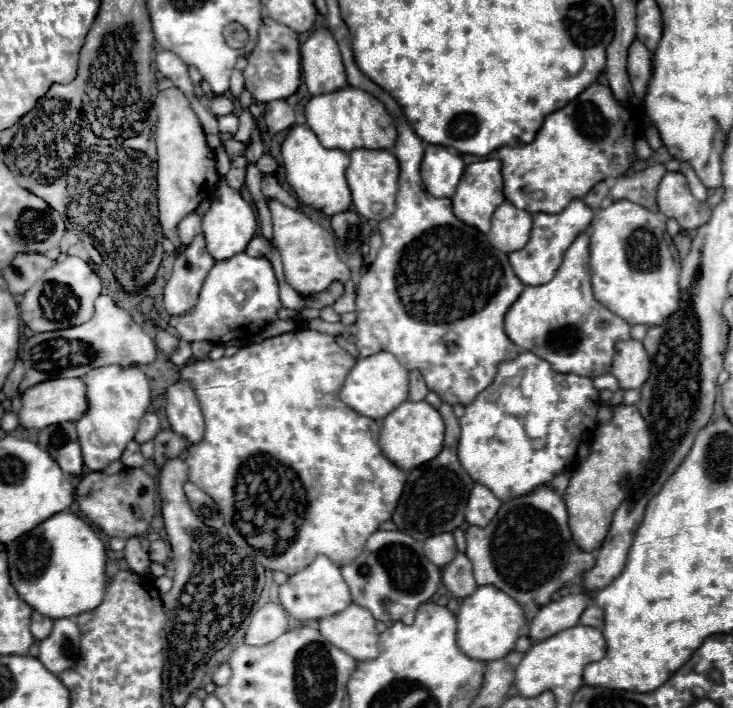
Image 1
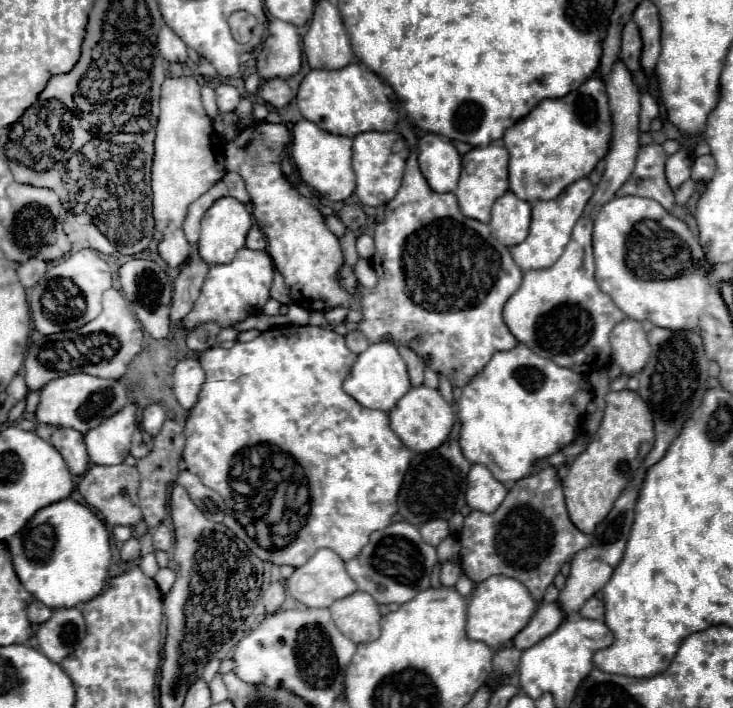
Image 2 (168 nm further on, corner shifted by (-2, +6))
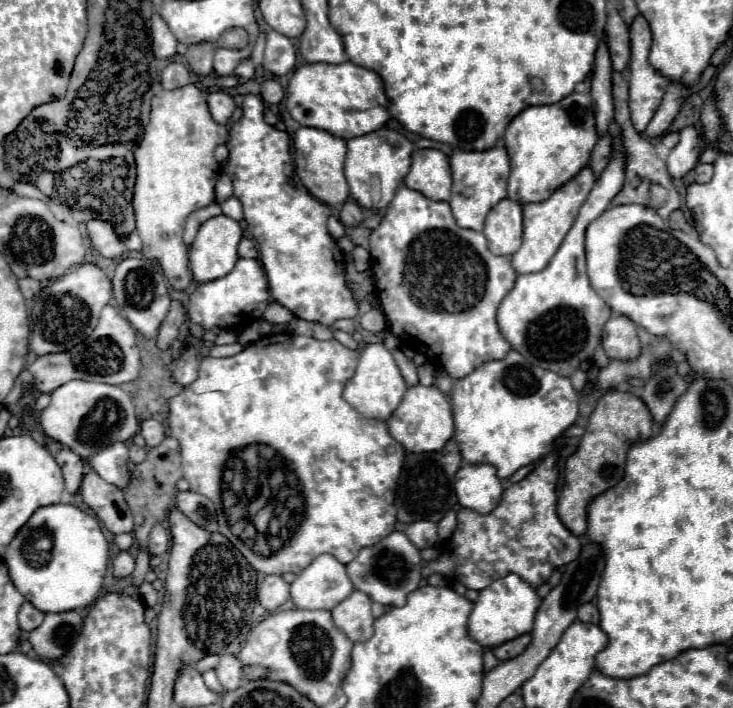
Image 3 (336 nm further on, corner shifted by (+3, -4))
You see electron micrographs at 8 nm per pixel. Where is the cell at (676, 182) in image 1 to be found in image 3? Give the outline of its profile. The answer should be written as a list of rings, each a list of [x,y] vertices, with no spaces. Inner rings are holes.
[[[685,127],[681,131],[681,139],[675,145],[675,149],[671,149],[671,155],[667,159],[667,171],[673,179],[681,179],[683,175],[687,175],[699,161],[701,155],[701,143],[699,143],[699,135],[695,131],[695,127]]]

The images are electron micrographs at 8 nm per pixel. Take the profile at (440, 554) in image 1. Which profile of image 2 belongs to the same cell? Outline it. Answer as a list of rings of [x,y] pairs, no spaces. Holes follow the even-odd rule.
[[[432,519],[432,521],[426,521],[424,525],[420,525],[420,533],[428,545],[436,547],[442,539],[446,539],[450,535],[450,529],[444,519]]]

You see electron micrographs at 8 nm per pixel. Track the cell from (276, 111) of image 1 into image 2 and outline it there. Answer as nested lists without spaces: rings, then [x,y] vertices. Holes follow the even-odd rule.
[[[274,77],[274,79],[262,81],[262,85],[260,85],[260,97],[268,105],[280,109],[280,107],[284,107],[284,105],[288,105],[292,101],[294,93],[290,91],[290,87],[288,87],[288,83],[284,79]]]

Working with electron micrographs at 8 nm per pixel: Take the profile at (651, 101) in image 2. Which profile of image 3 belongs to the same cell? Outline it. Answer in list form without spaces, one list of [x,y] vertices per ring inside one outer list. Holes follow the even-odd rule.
[[[637,15],[635,21],[631,23],[631,65],[629,65],[629,109],[631,109],[631,123],[635,127],[635,131],[645,131],[647,123],[651,121],[651,117],[655,115],[657,107],[661,105],[661,99],[667,91],[669,79],[661,77],[661,73],[657,73],[649,61],[649,47],[651,47],[651,29],[649,23],[645,21],[643,15]]]

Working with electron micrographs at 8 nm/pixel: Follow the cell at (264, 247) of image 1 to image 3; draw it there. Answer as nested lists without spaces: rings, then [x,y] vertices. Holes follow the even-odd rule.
[[[241,239],[241,243],[239,243],[239,257],[253,257],[253,259],[257,259],[259,257],[259,251],[257,251],[257,247],[255,247],[255,243],[251,241],[251,239]]]

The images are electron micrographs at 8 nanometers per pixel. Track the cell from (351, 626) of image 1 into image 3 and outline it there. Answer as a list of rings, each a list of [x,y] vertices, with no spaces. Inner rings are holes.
[[[353,591],[345,601],[341,601],[333,611],[335,627],[349,637],[349,641],[359,643],[371,639],[373,635],[373,615],[371,615],[371,599],[361,593]]]

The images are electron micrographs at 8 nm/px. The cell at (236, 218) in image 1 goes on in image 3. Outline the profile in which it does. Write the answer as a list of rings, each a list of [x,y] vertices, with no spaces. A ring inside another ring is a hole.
[[[217,215],[207,219],[199,231],[197,237],[193,241],[193,245],[189,247],[189,267],[193,271],[193,277],[197,283],[207,283],[219,277],[225,277],[237,263],[239,255],[237,255],[237,245],[243,237],[243,229],[239,227],[239,223],[227,215]]]

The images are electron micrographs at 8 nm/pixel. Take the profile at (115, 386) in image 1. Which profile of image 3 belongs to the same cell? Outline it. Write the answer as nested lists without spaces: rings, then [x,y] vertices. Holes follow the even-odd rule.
[[[111,443],[109,447],[103,447],[95,455],[91,455],[87,463],[107,483],[113,483],[121,489],[127,487],[129,483],[129,447],[127,443]]]

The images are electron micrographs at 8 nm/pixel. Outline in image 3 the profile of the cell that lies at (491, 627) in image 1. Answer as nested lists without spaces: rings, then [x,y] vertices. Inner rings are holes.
[[[507,575],[503,579],[497,579],[489,587],[479,591],[479,599],[469,615],[469,637],[483,647],[499,647],[501,643],[511,641],[533,629],[533,619],[539,605],[541,599],[537,597],[537,591],[527,585],[519,575]]]

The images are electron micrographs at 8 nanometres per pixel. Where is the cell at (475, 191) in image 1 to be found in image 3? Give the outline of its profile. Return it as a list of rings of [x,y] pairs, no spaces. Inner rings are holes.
[[[493,147],[487,151],[461,151],[455,149],[451,155],[453,169],[453,195],[451,209],[459,227],[473,231],[483,231],[485,217],[491,207],[507,197],[507,177],[509,177],[509,157],[505,147]]]

